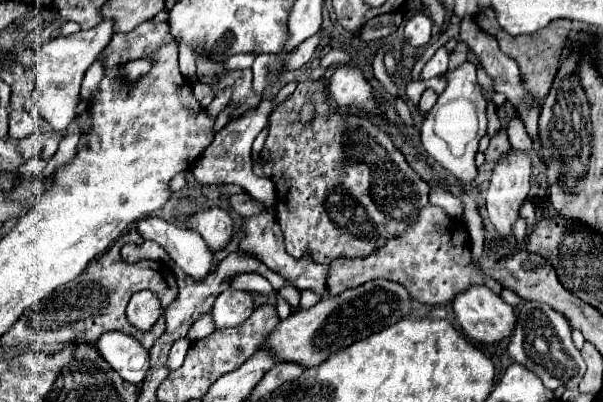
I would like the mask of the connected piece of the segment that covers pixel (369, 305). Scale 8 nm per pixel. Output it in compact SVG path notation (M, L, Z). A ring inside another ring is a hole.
M387 279L367 281L359 287L345 289L339 295L329 295L309 309L295 311L275 327L263 345L269 347L279 361L295 361L303 367L315 367L323 363L329 353L401 321L411 313L411 305L413 299L403 285Z

